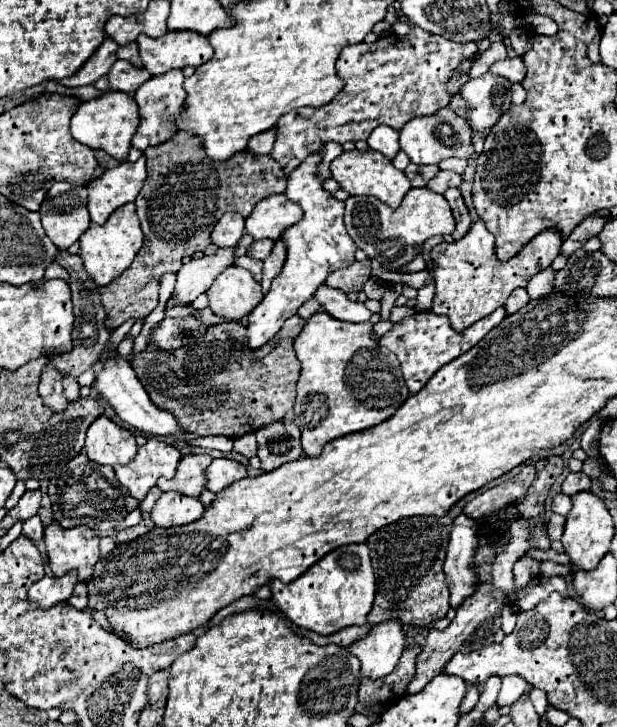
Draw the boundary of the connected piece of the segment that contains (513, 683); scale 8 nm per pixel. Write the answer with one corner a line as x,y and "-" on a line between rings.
506,675
502,679
502,691
498,695
498,707
516,703
526,693
526,689
528,689
528,681
524,681
524,677

